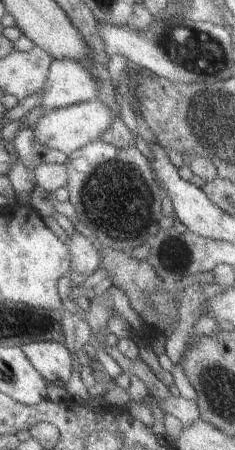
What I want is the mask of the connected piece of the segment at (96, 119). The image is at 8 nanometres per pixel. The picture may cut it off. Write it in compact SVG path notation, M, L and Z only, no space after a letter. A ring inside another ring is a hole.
M95 99L44 113L35 121L31 131L36 142L42 143L52 150L68 154L97 139L98 135L115 117L117 117L117 113L110 110L103 102Z

